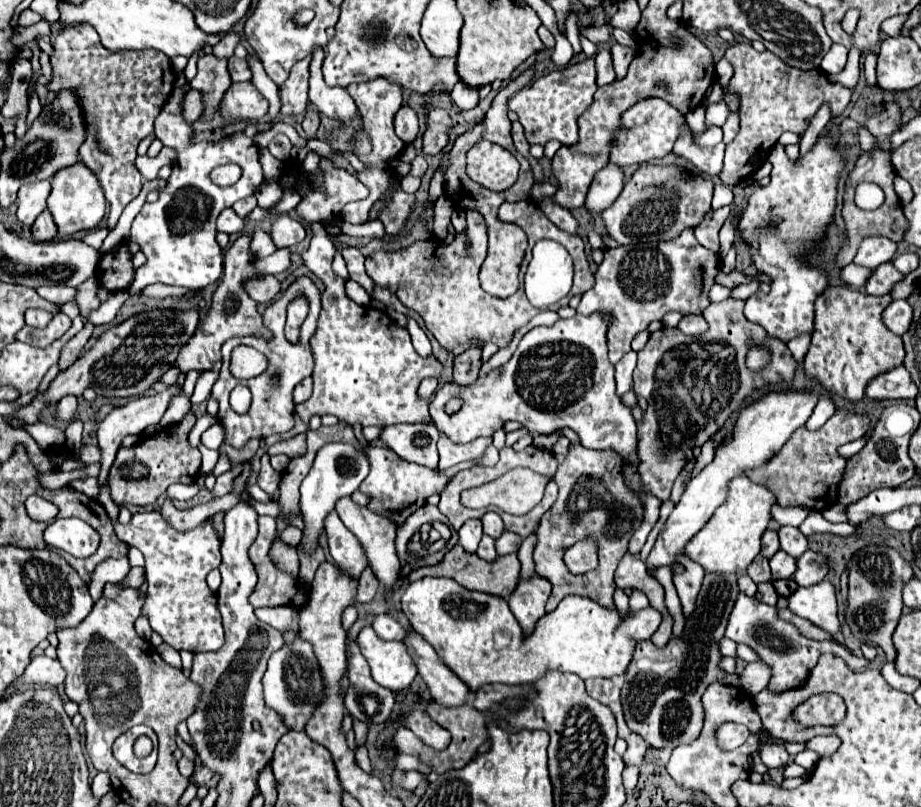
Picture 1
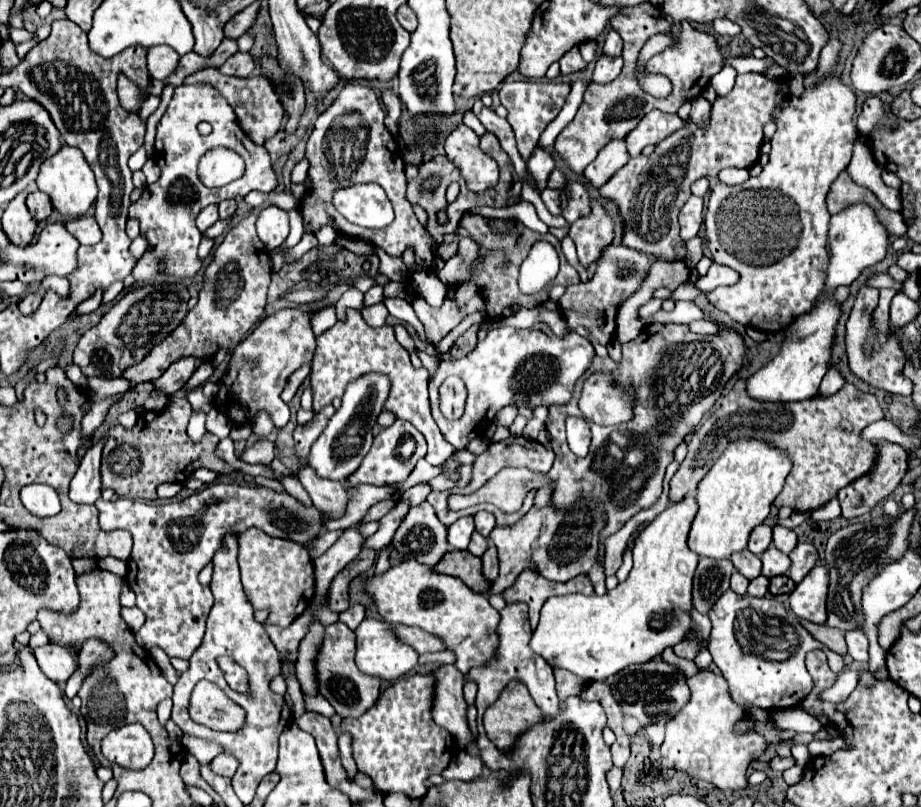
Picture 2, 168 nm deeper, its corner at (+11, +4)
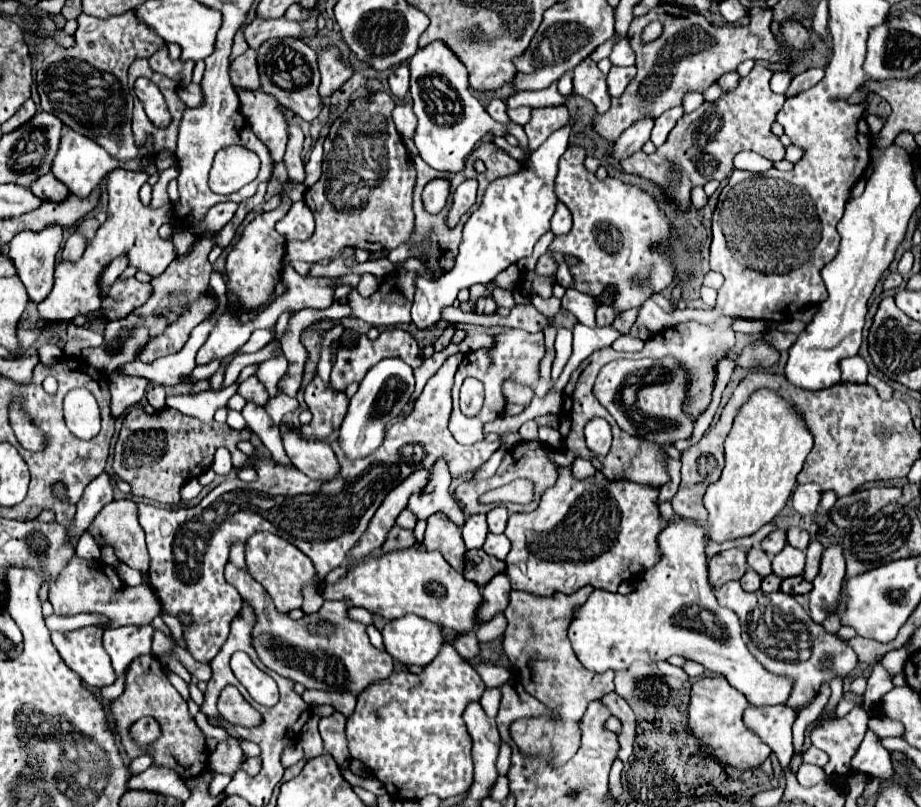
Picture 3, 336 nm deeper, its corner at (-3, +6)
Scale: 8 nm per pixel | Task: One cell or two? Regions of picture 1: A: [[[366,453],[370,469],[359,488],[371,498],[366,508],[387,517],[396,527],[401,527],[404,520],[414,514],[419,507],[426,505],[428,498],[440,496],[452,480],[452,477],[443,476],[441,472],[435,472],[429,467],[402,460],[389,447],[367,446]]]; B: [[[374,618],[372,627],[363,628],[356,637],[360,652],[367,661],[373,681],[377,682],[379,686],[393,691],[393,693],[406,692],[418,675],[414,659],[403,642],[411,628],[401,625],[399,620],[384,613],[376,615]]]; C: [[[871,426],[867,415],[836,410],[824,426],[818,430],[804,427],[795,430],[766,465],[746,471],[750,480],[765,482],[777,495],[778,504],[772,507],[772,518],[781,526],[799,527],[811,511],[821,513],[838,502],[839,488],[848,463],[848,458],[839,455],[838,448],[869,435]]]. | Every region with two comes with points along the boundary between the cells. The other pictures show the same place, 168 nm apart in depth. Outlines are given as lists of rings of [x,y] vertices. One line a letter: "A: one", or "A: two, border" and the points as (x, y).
A: one
B: two, border (372, 627), (382, 639), (402, 641)
C: two, border (778, 504), (783, 507), (802, 506), (811, 510)

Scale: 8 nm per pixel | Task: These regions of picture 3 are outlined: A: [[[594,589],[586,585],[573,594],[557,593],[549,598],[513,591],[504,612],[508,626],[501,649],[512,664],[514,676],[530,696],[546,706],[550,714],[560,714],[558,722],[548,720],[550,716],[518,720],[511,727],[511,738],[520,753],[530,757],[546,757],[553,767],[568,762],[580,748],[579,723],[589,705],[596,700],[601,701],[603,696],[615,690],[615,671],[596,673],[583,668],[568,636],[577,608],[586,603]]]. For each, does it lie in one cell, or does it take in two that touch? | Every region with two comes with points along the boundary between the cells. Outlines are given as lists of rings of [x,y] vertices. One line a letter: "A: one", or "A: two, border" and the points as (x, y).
A: one

